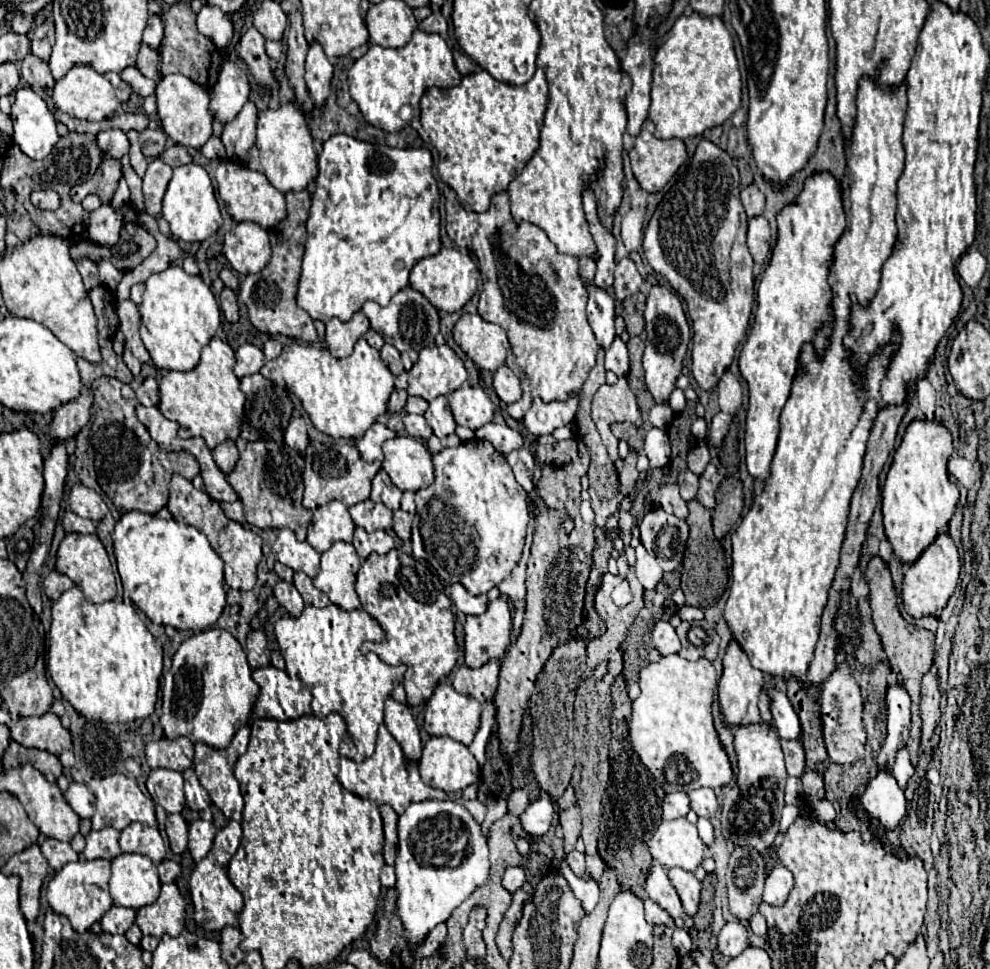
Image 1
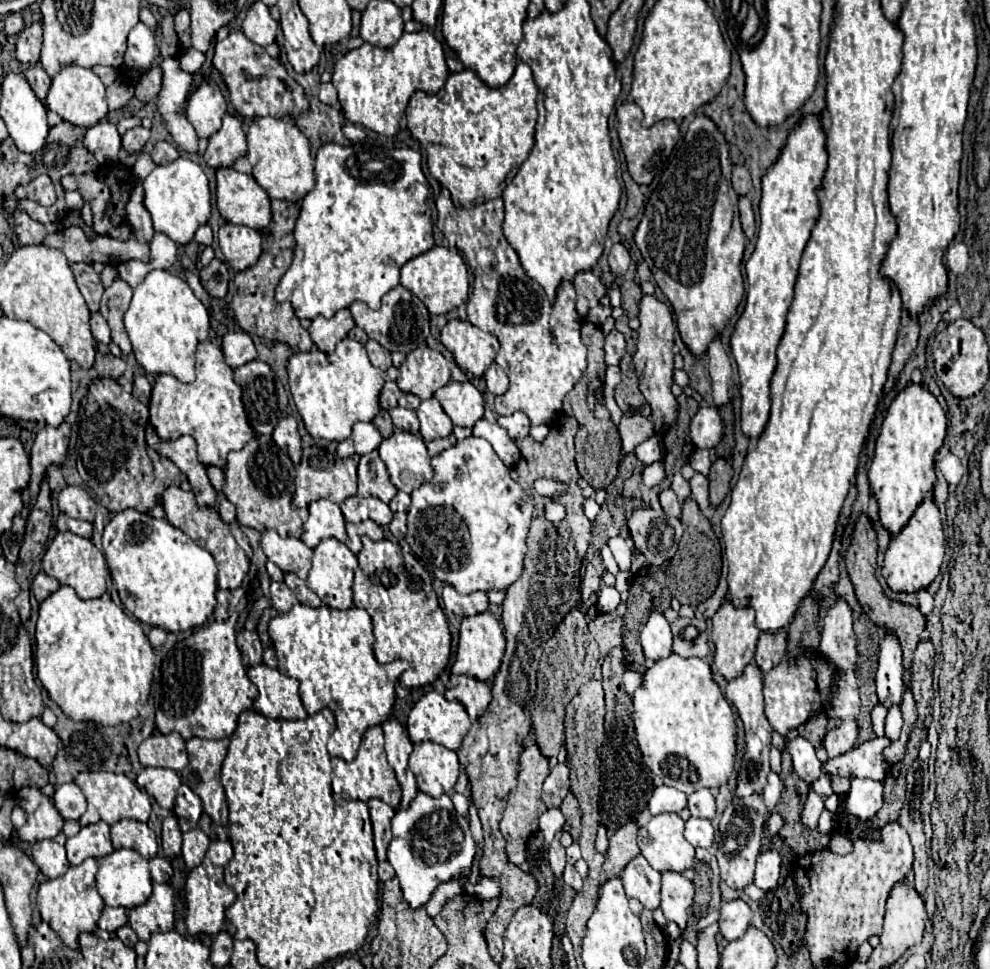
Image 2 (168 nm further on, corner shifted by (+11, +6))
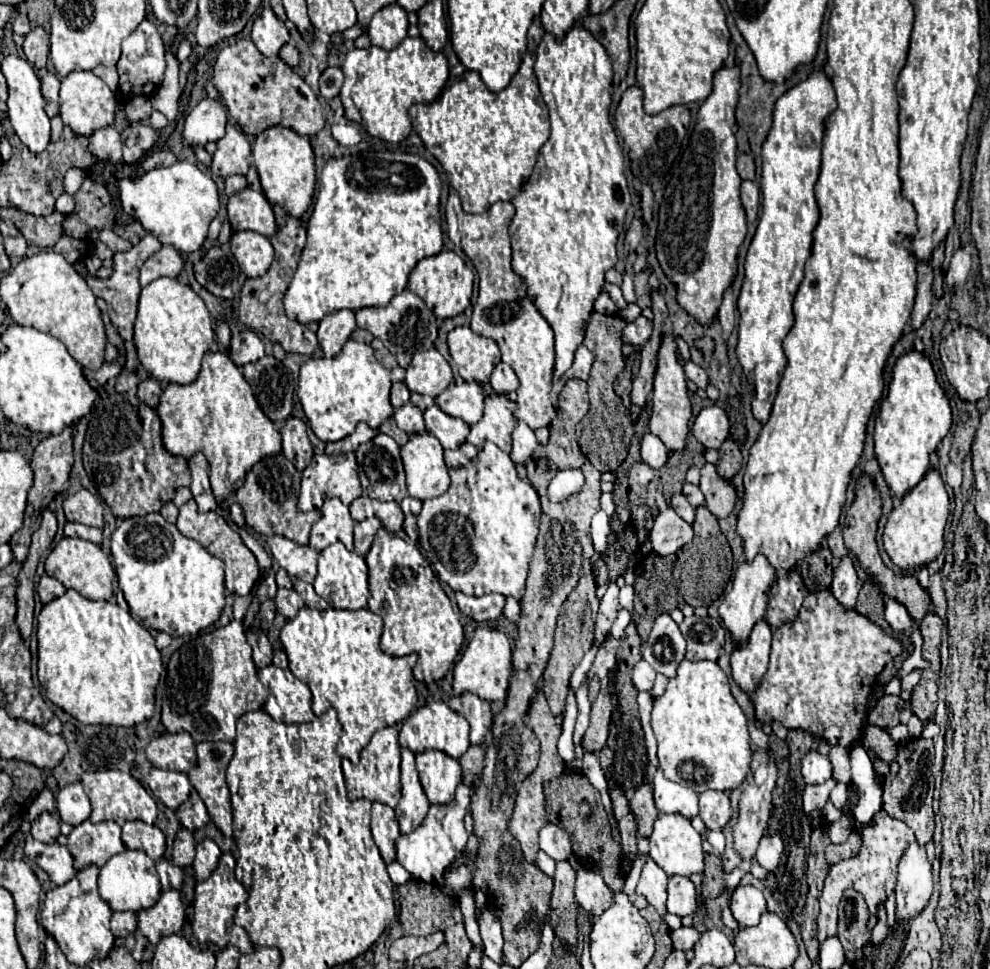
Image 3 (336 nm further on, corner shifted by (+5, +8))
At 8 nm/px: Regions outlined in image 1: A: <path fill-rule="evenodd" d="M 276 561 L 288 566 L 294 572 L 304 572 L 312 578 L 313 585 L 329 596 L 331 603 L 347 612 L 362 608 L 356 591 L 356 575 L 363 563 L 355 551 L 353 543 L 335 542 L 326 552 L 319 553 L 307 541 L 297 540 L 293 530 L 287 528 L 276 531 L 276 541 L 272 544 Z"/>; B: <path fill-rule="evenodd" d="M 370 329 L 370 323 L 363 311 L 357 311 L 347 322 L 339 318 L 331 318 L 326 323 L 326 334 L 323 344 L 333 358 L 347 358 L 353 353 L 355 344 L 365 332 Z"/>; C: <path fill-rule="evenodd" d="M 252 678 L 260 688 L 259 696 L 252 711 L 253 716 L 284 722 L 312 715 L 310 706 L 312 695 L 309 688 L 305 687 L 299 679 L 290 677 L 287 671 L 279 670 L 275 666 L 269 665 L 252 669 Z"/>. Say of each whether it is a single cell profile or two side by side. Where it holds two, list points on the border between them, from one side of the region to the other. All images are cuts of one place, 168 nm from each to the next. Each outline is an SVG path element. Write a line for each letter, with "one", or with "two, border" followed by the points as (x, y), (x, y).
A: two, border (321, 553), (319, 556), (318, 573), (312, 579)
B: one
C: one

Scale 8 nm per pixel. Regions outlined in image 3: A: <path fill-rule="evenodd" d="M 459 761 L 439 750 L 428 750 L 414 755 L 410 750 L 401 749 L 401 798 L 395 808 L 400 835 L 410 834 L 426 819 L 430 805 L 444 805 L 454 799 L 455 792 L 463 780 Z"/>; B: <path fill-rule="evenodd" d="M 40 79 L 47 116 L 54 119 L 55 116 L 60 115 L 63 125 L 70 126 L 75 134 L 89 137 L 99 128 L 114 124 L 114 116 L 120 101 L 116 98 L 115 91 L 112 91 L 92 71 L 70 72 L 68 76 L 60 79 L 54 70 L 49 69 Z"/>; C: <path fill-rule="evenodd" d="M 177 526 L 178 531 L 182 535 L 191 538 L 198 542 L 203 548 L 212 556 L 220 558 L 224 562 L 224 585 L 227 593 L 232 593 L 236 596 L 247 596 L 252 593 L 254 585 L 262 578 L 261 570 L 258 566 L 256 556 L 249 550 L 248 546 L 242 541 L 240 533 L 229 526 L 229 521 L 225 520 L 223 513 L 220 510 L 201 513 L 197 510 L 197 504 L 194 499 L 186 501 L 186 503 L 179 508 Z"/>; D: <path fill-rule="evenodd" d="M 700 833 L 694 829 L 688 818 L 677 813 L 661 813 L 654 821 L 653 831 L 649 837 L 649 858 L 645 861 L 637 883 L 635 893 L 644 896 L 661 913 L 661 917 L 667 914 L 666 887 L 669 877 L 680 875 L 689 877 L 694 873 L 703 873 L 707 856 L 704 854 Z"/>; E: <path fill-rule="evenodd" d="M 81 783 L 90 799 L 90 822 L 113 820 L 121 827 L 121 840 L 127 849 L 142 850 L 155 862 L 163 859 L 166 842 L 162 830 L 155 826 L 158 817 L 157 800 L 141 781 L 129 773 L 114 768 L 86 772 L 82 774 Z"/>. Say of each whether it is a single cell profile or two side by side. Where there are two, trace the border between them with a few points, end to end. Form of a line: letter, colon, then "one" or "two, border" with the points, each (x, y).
A: two, border (415, 755), (415, 770), (423, 793), (431, 804)
B: two, border (61, 79), (58, 89), (59, 114)
C: one
D: two, border (649, 858), (659, 867), (669, 876)
E: two, border (154, 825), (140, 819), (131, 819), (121, 827)

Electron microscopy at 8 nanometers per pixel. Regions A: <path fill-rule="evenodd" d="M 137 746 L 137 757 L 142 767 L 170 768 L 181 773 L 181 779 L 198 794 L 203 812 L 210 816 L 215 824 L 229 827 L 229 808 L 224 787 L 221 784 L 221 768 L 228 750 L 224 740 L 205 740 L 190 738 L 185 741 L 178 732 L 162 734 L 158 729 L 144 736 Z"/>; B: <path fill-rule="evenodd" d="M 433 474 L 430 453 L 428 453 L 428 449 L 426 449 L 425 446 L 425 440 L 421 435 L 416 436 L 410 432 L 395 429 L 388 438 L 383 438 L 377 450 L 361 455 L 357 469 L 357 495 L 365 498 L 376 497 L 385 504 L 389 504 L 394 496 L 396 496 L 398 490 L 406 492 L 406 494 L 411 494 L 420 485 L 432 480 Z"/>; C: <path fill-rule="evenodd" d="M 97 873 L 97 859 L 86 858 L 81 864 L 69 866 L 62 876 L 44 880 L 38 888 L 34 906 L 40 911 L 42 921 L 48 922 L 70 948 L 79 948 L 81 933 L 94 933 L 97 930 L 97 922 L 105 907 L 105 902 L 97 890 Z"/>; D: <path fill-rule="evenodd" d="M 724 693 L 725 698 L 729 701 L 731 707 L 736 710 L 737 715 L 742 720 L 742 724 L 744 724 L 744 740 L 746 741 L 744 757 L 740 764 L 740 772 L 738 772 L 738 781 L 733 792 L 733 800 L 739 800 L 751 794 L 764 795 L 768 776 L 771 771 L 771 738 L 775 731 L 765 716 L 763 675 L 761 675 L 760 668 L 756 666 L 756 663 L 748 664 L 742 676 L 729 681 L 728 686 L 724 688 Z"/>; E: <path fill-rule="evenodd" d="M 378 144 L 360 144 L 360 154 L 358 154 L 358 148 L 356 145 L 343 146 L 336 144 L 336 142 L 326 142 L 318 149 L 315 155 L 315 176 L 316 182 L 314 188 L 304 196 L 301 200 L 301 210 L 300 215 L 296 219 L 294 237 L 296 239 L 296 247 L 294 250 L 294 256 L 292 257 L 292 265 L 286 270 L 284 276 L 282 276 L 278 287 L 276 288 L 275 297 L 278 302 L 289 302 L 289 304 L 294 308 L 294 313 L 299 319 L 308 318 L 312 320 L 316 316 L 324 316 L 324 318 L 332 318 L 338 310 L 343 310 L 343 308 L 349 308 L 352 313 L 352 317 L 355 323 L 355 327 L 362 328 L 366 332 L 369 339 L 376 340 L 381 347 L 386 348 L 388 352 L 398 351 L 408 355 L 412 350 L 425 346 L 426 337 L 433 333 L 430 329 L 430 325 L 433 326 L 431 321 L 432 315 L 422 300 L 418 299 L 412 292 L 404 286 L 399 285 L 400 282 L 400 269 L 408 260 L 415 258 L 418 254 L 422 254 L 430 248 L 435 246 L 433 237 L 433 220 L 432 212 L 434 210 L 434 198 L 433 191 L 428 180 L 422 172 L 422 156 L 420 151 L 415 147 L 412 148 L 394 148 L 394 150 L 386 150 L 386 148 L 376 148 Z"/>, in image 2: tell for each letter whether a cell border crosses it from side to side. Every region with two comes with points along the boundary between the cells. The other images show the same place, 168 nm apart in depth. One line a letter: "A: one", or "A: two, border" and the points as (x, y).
A: two, border (186, 741), (187, 764), (181, 772)
B: two, border (377, 450), (386, 468), (388, 479), (397, 490)
C: one
D: one
E: two, border (398, 285), (380, 299), (376, 308), (361, 300), (355, 300), (349, 307)

